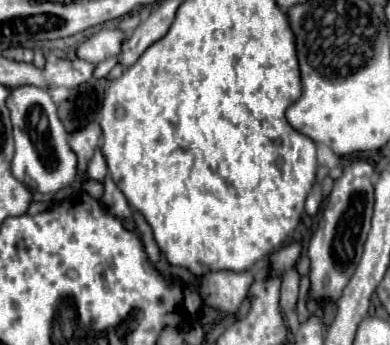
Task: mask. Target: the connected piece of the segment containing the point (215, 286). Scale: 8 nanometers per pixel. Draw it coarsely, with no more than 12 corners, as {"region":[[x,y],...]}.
{"region":[[208,272],[202,300],[226,314],[238,312],[252,272]]}

